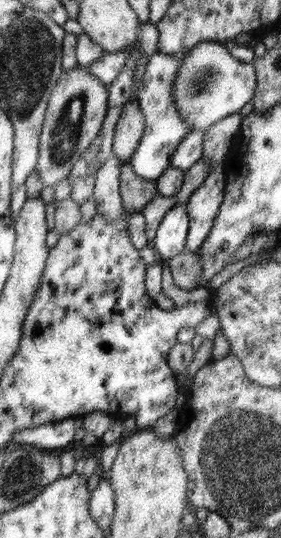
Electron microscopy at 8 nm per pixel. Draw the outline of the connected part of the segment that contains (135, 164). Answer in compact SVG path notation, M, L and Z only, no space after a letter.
M160 51L147 58L145 73L141 81L136 83L137 103L145 113L146 128L139 143L138 150L129 160L129 165L134 172L143 179L157 181L165 171L170 170L174 153L178 145L191 132L187 121L183 120L183 113L179 112L178 104L175 103L175 74L182 65L181 55L167 55Z

